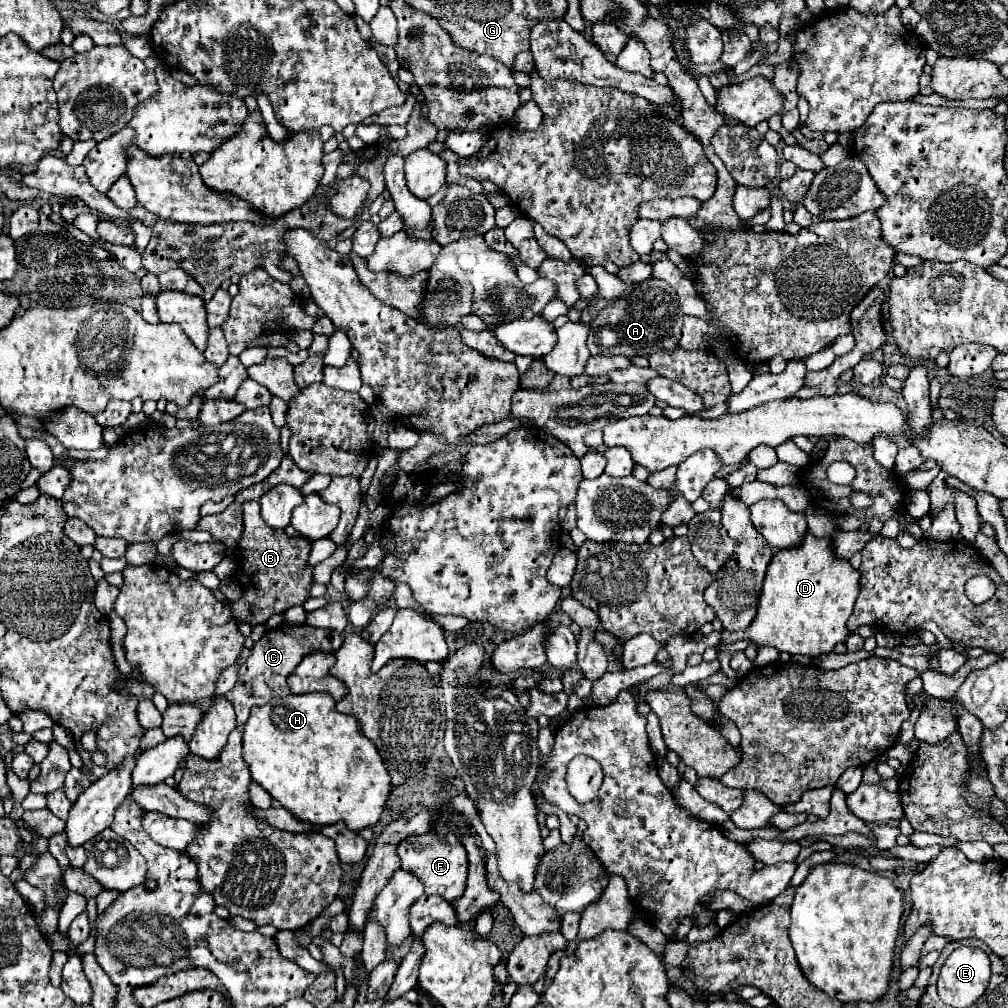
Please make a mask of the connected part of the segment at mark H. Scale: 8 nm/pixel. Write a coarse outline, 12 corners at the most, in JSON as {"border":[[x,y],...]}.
{"border":[[327,694],[255,706],[251,778],[299,820],[381,820],[393,788]]}

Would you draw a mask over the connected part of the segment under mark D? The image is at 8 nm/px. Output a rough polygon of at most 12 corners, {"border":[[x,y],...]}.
{"border":[[807,532],[775,552],[751,640],[779,652],[829,654],[861,572],[833,536]]}

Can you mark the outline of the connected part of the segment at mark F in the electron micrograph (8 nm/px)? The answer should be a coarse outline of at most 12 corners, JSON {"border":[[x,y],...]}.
{"border":[[433,832],[401,842],[401,868],[425,894],[455,902],[467,882],[465,848]]}

